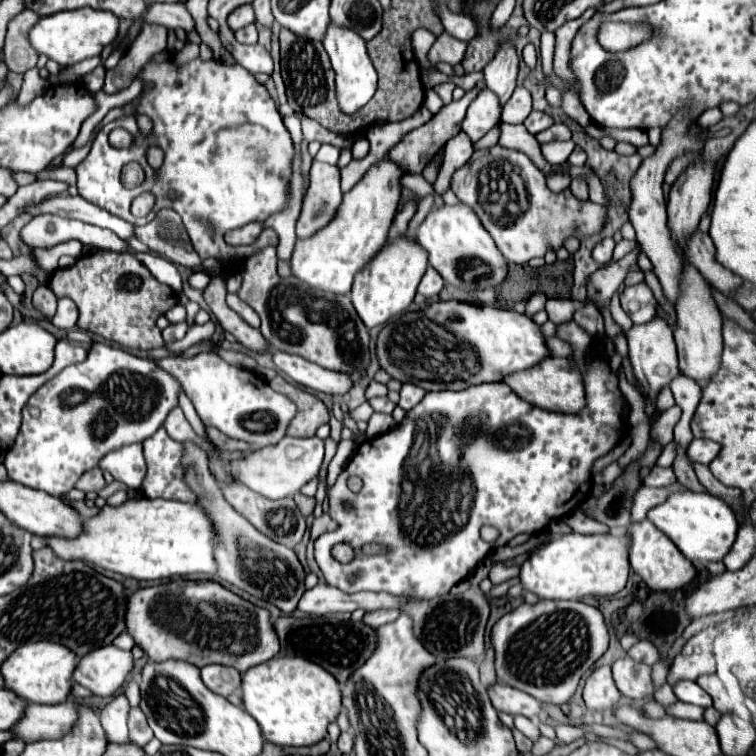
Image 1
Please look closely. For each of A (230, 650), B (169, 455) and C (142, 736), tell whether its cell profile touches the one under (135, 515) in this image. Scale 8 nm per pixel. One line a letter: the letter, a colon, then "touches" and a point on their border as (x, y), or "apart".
A: touches (164, 580)
B: touches (169, 499)
C: apart

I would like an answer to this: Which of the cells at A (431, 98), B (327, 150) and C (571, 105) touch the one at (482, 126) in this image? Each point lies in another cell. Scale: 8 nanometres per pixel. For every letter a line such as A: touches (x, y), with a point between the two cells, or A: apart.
A: apart
B: apart
C: apart

